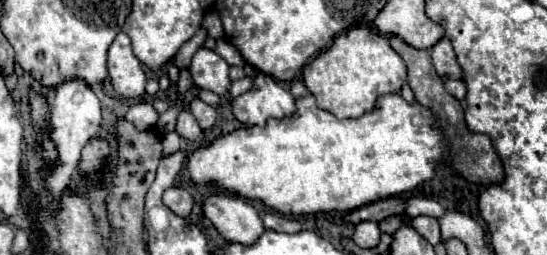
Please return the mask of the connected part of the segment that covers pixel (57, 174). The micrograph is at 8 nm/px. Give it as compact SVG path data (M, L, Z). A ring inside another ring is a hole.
M68 78L56 86L56 98L50 108L50 138L58 148L58 160L52 166L50 176L46 178L48 188L52 190L54 198L62 196L62 190L72 184L76 176L76 162L80 160L80 152L86 142L92 138L92 132L98 132L102 126L100 114L100 100L94 90L82 78Z

